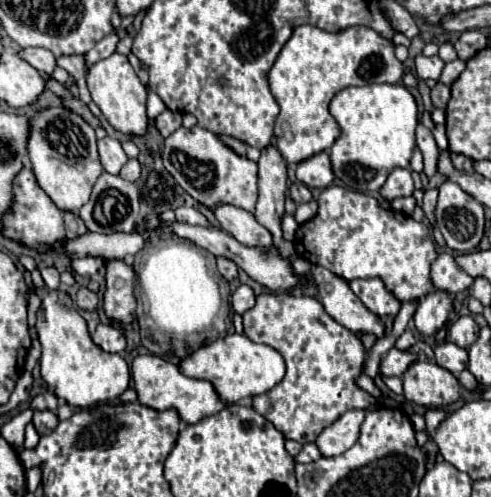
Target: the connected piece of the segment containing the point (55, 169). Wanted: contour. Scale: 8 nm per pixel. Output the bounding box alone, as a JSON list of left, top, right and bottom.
[28,107,104,213]

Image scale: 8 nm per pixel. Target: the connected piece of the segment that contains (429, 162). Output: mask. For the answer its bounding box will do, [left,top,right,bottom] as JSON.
[416,123,438,177]

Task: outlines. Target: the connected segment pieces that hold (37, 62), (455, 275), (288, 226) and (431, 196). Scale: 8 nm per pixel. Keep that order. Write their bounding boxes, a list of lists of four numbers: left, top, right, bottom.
[[20,47,56,75],[432,253,472,295],[281,213,299,241],[422,187,438,225]]

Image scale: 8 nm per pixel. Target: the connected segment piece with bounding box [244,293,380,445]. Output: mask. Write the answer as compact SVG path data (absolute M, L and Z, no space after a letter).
M268 295L256 297L256 305L244 313L244 331L256 343L276 349L286 361L286 377L272 391L252 399L252 407L266 417L286 439L312 443L324 427L334 423L348 409L366 409L380 399L360 389L354 379L362 373L362 341L340 327L318 299L306 295Z

